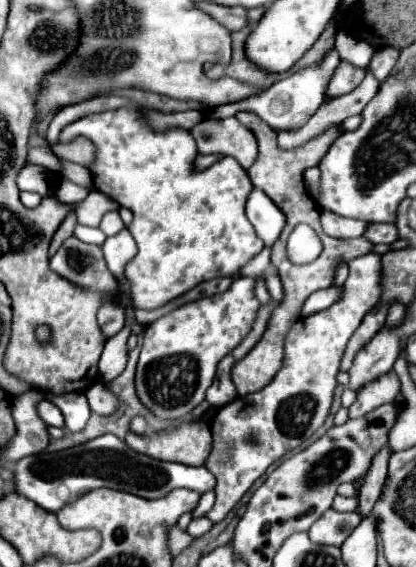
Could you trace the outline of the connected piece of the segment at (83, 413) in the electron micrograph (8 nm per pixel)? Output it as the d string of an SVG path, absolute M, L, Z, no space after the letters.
M83 392L69 394L47 394L47 400L53 402L65 416L65 428L69 432L81 432L91 416L91 408Z

